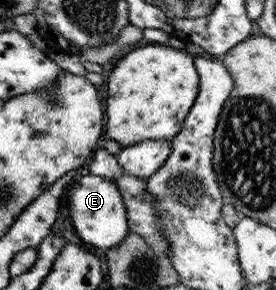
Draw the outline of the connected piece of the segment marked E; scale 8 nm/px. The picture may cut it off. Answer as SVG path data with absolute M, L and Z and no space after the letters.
M92 174L83 176L69 188L65 203L67 203L68 215L78 237L90 247L107 252L123 242L130 231L123 194L118 184L112 179Z

